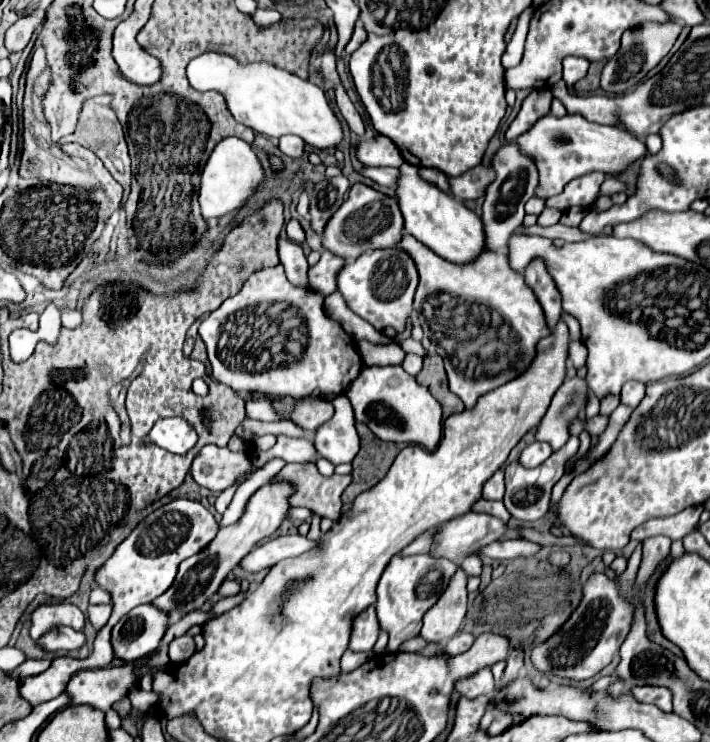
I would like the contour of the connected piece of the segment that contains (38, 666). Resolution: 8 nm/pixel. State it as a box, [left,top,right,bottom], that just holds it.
[11,660,49,678]

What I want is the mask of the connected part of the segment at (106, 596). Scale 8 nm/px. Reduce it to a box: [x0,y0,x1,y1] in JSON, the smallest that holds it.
[89,588,111,604]

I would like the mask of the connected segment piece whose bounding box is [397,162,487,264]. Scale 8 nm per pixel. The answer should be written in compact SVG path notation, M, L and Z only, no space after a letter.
M403 164L401 168L401 180L397 190L397 200L405 218L405 230L415 236L419 242L429 246L435 254L441 258L453 262L453 264L471 264L477 260L479 254L483 254L485 248L485 228L483 220L469 210L463 202L453 200L453 196L441 192L437 186L425 182L419 178L415 166Z

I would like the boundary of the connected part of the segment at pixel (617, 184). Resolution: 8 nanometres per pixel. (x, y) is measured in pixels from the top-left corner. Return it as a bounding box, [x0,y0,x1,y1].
[599,176,626,196]

